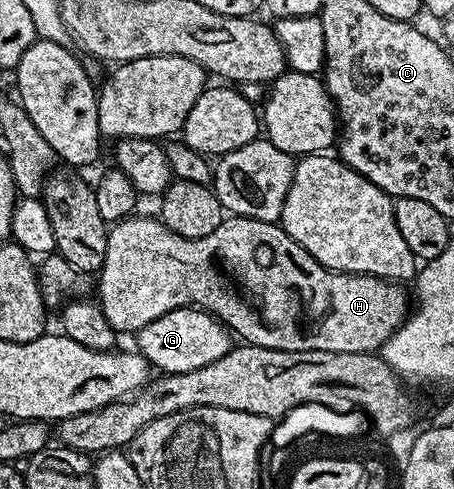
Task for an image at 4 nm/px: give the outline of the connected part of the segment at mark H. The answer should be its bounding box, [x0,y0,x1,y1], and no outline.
[97,214,409,353]

